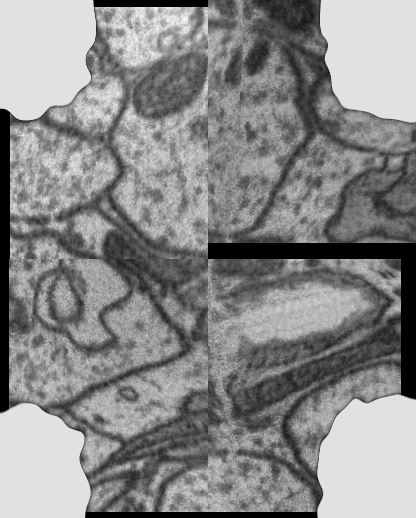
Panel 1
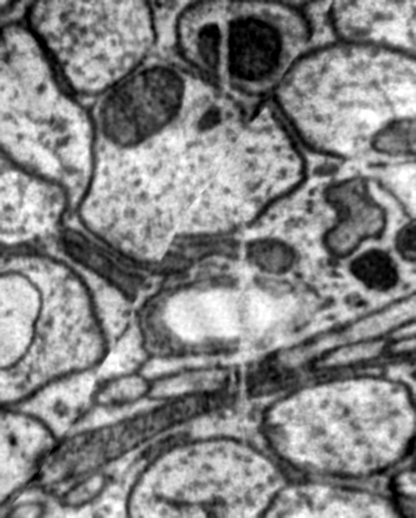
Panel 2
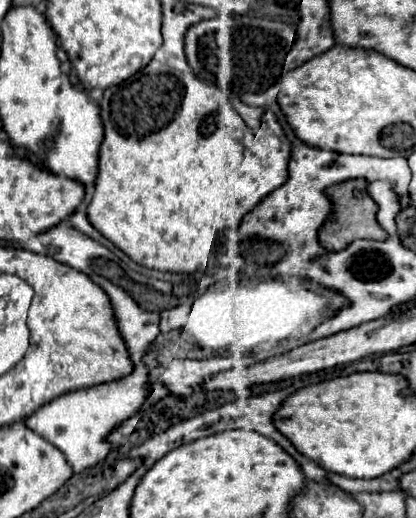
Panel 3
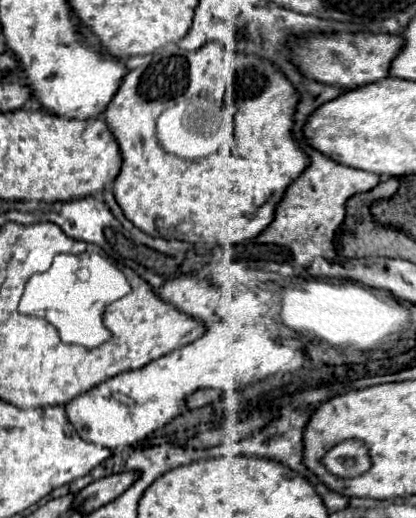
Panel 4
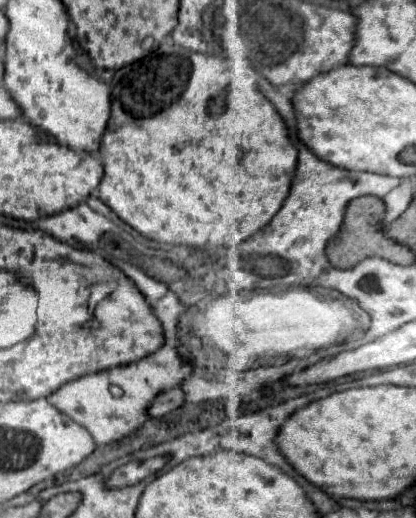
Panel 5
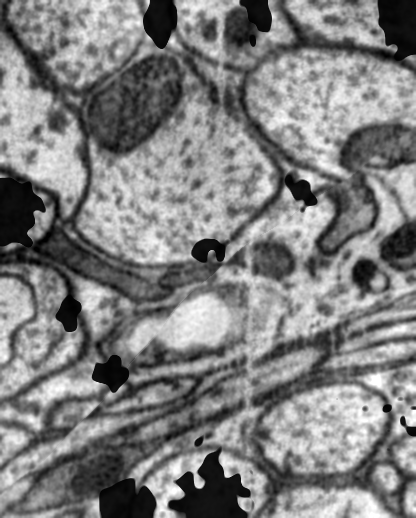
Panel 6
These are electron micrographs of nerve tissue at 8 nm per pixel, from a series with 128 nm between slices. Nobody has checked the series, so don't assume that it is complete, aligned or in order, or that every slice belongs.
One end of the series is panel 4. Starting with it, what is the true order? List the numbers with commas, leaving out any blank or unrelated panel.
4, 1, 5, 3, 2, 6

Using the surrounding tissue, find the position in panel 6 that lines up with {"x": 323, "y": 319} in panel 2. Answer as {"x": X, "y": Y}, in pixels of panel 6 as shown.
{"x": 319, "y": 324}

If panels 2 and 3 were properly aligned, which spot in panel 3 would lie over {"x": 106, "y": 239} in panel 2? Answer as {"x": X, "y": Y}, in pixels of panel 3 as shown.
{"x": 111, "y": 245}

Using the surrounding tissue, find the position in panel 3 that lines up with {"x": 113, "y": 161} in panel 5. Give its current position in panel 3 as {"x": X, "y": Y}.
{"x": 110, "y": 178}

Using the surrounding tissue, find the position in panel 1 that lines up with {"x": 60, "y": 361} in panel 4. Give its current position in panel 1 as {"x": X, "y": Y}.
{"x": 75, "y": 366}

